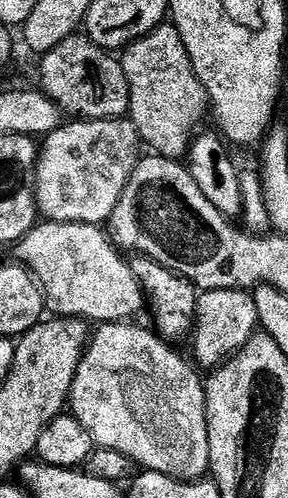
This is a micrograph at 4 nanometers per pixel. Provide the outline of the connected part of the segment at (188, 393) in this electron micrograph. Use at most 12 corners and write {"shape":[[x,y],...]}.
{"shape":[[107,322],[74,381],[101,449],[181,482],[211,469],[203,379]]}

